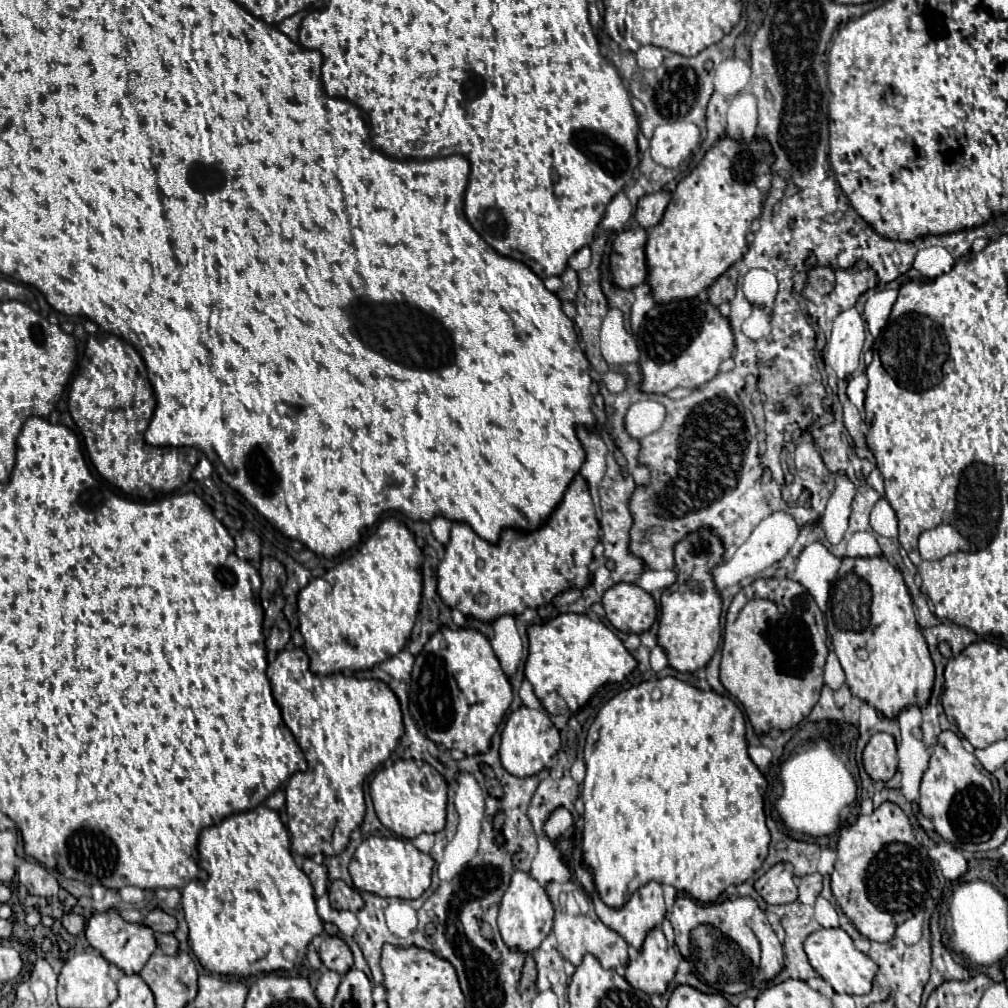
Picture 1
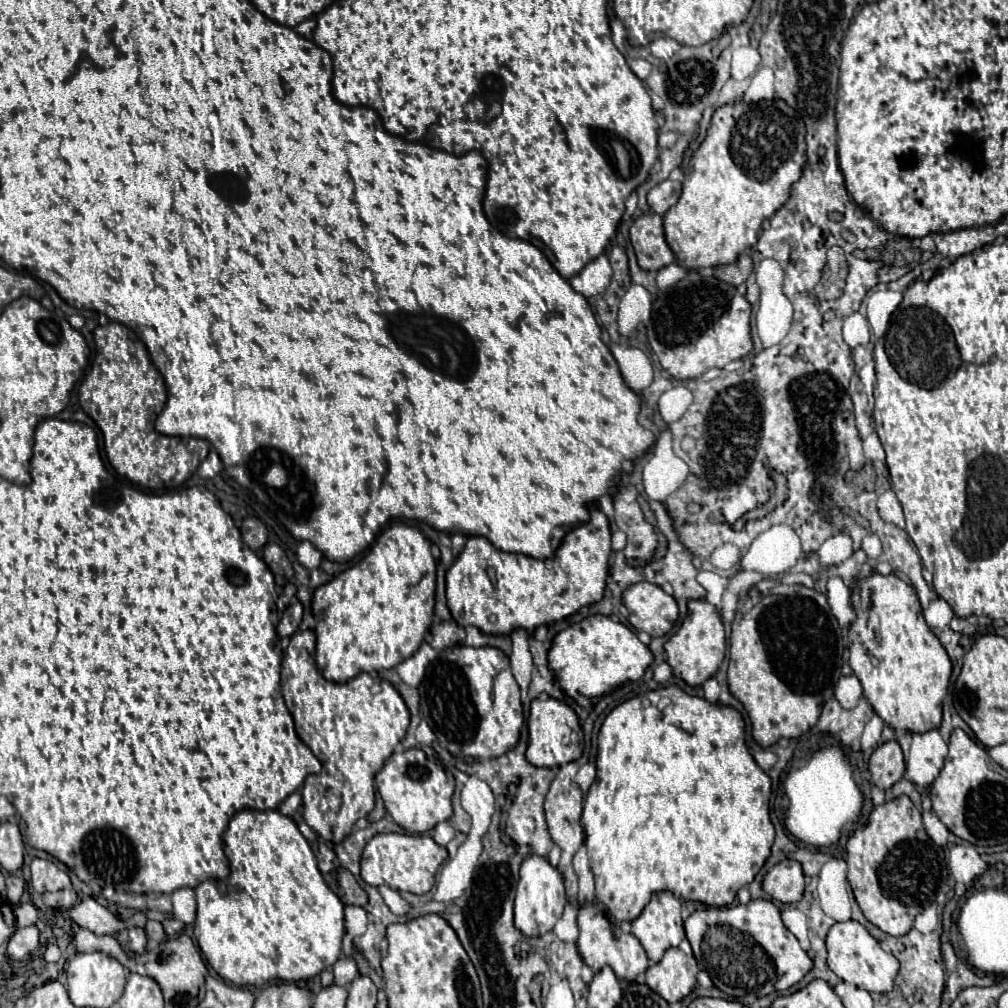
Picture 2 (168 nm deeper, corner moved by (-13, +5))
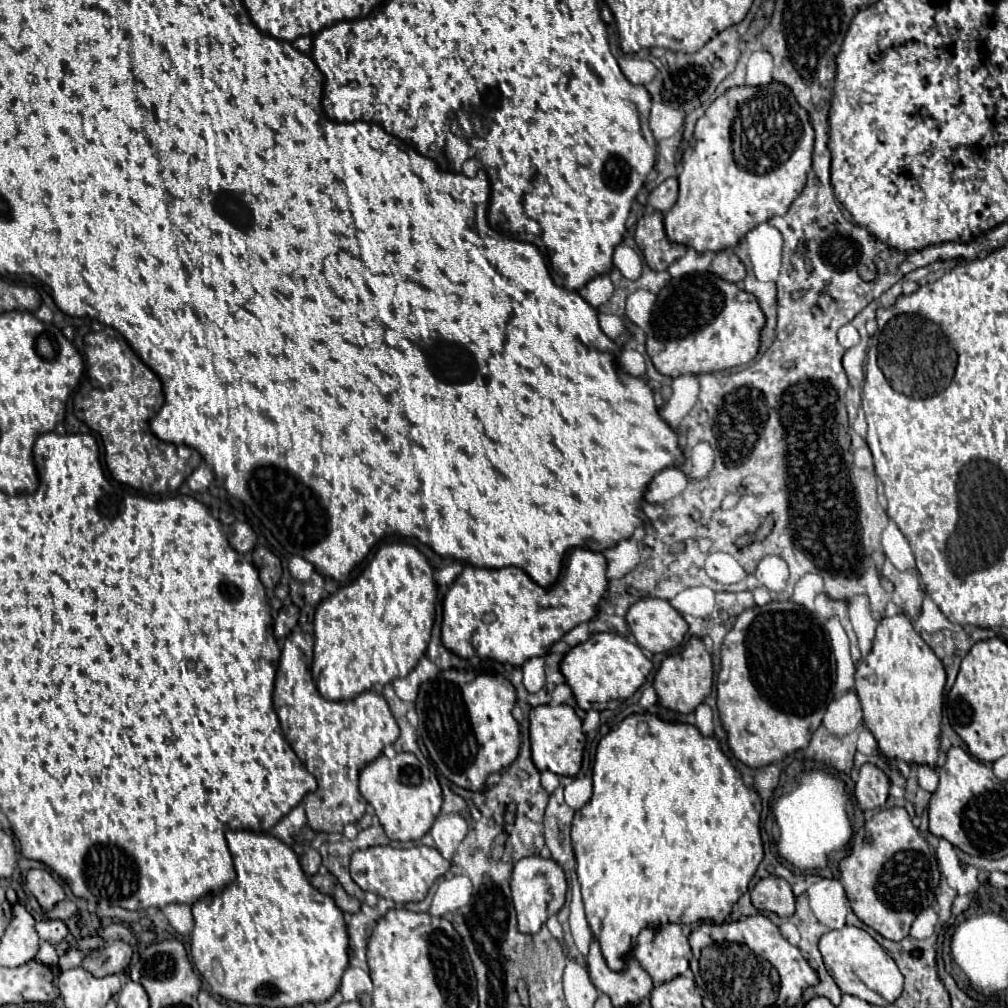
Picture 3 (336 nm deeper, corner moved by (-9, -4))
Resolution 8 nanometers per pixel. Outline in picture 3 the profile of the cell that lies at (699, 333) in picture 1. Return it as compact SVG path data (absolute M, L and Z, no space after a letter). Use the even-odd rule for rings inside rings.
M695 272L683 278L673 278L657 296L657 310L651 316L651 330L647 332L647 354L653 366L665 376L683 374L709 374L729 370L751 362L759 350L759 330L765 324L765 316L753 294L739 290L735 284L721 280L709 272Z

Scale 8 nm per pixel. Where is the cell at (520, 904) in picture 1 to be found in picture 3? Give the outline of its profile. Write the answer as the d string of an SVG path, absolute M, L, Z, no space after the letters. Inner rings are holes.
M529 856L515 864L511 876L511 890L513 890L513 904L517 912L519 932L521 934L537 934L541 926L547 922L551 914L557 914L565 904L565 874L555 860L545 860L541 856Z

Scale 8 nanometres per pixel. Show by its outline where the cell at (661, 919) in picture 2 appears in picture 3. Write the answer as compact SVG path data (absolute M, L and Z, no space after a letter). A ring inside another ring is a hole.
M667 922L661 928L647 926L641 930L635 958L649 972L653 982L661 984L685 974L691 960L691 948L681 926Z

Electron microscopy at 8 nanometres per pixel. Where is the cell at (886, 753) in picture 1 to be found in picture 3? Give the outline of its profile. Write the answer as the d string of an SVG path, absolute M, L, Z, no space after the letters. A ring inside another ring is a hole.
M863 764L855 784L855 798L861 810L883 808L889 794L889 776L875 764Z

